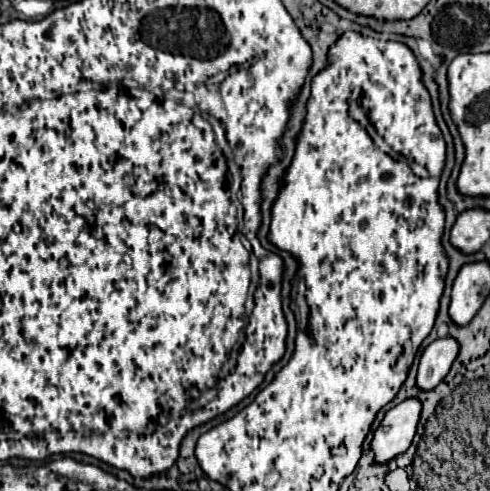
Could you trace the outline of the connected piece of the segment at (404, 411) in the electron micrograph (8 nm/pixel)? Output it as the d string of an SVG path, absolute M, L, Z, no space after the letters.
M407 398L385 414L371 442L377 462L387 462L411 446L417 432L421 408L423 406L419 398Z

